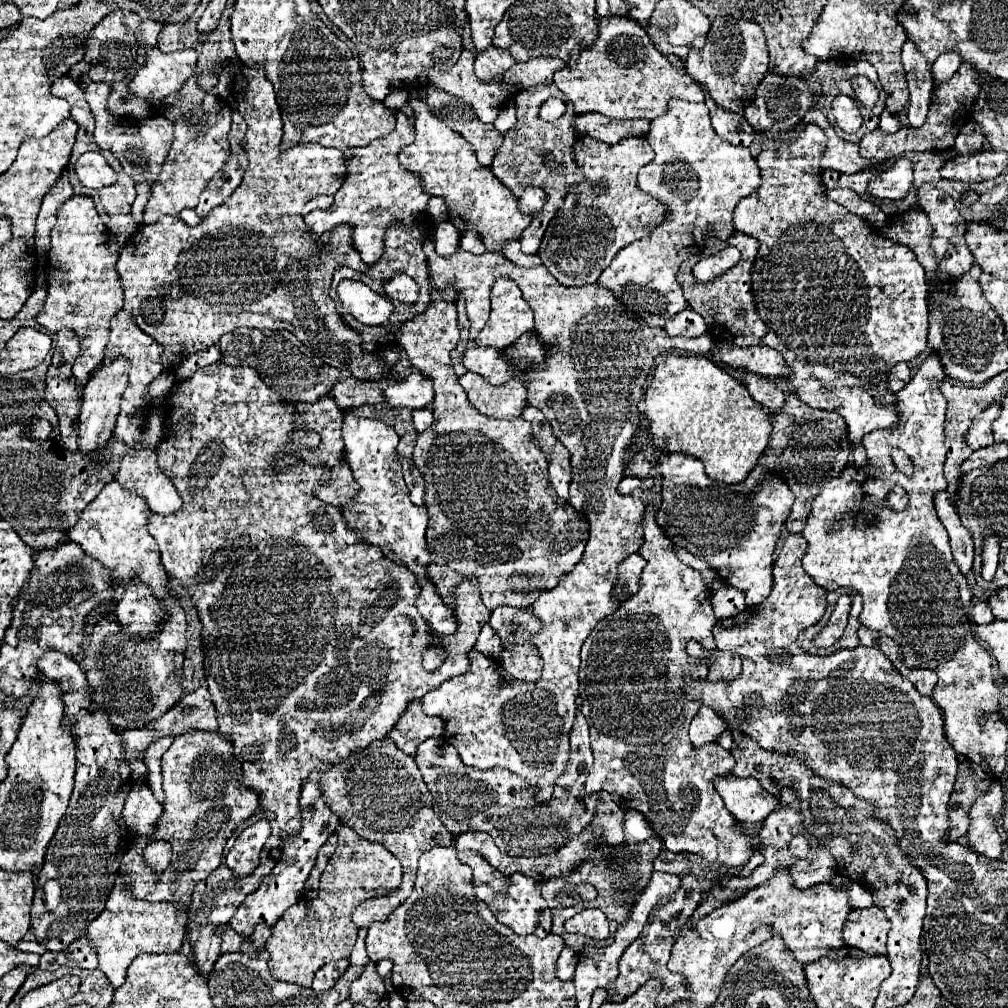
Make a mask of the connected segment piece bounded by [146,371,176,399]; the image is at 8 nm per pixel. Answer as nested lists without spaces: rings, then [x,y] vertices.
[[[164,371],[160,377],[156,377],[150,385],[148,385],[148,397],[150,399],[156,399],[156,397],[160,397],[160,395],[168,395],[170,393],[170,387],[172,387],[172,383],[176,381],[176,377],[174,377],[174,373],[168,373],[168,371]]]

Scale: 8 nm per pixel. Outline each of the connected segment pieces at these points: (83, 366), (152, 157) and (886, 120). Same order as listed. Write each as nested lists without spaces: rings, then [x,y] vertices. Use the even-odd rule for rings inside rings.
[[[72,195],[64,201],[56,211],[56,225],[50,233],[46,301],[42,311],[36,315],[36,321],[46,331],[60,331],[66,327],[78,335],[80,355],[72,367],[78,389],[84,389],[96,365],[102,363],[110,337],[110,319],[124,307],[120,279],[116,277],[118,257],[118,241],[108,233],[108,229],[104,229],[92,197]]]
[[[88,83],[84,87],[84,95],[86,95],[86,101],[94,113],[94,119],[96,119],[96,129],[94,129],[94,141],[100,149],[108,149],[116,155],[116,159],[122,163],[124,171],[128,175],[132,175],[134,183],[136,183],[136,201],[132,205],[132,215],[136,217],[136,221],[142,223],[142,215],[144,215],[144,205],[150,197],[150,187],[152,183],[156,181],[156,177],[160,175],[160,169],[162,169],[162,163],[170,151],[170,145],[174,141],[174,125],[170,119],[166,117],[150,117],[146,121],[134,121],[130,117],[118,117],[118,115],[112,115],[106,107],[108,103],[108,93],[112,91],[110,85],[106,83]]]
[[[884,109],[882,115],[880,115],[880,125],[878,125],[878,129],[884,131],[884,133],[896,133],[896,129],[900,129],[900,121],[898,121],[896,115],[892,115],[892,113],[888,113],[888,111]]]

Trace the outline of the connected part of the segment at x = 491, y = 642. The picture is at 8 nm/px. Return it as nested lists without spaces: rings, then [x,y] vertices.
[[[486,623],[476,639],[476,645],[474,645],[476,651],[488,655],[488,657],[498,657],[500,655],[500,649],[502,649],[502,643],[496,635],[496,631],[490,627],[490,623]]]

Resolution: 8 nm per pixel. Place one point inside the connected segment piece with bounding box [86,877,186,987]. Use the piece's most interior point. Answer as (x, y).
(127, 927)

